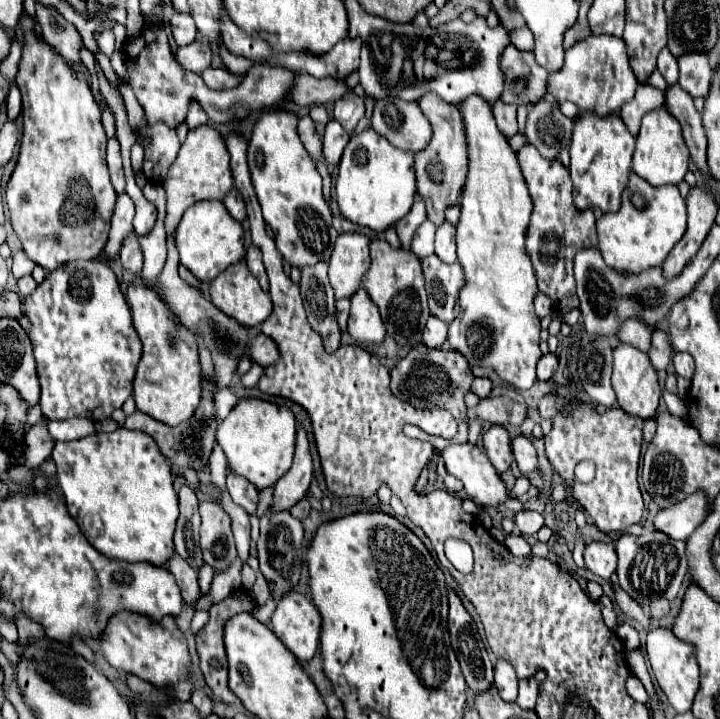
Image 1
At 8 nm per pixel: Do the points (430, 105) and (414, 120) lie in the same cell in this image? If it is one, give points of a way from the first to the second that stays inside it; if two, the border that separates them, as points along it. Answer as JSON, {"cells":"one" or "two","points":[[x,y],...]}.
{"cells":"two","points":[[414,153],[425,149],[432,138],[430,122],[421,112],[417,101]]}

